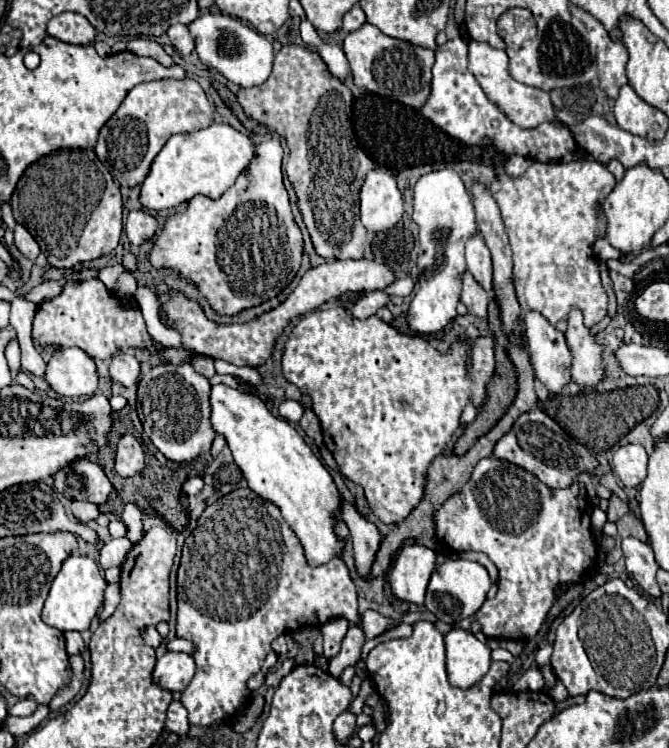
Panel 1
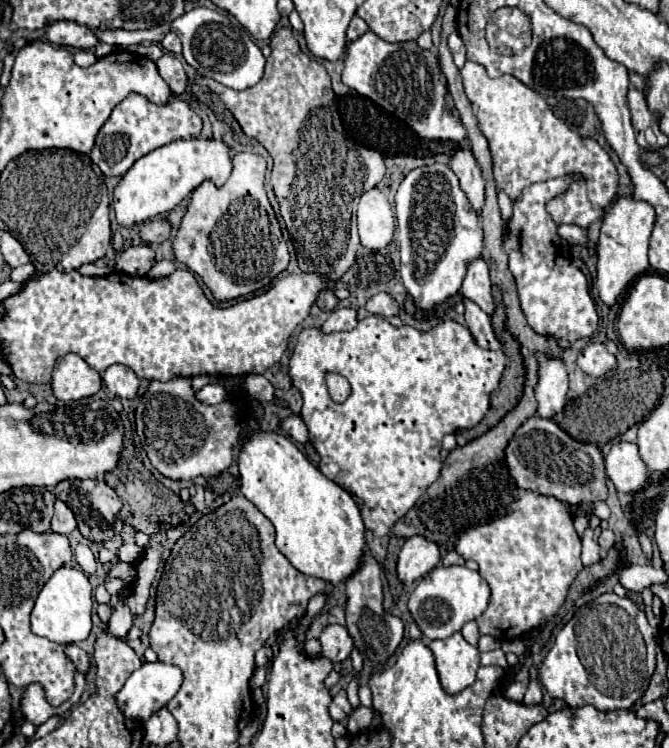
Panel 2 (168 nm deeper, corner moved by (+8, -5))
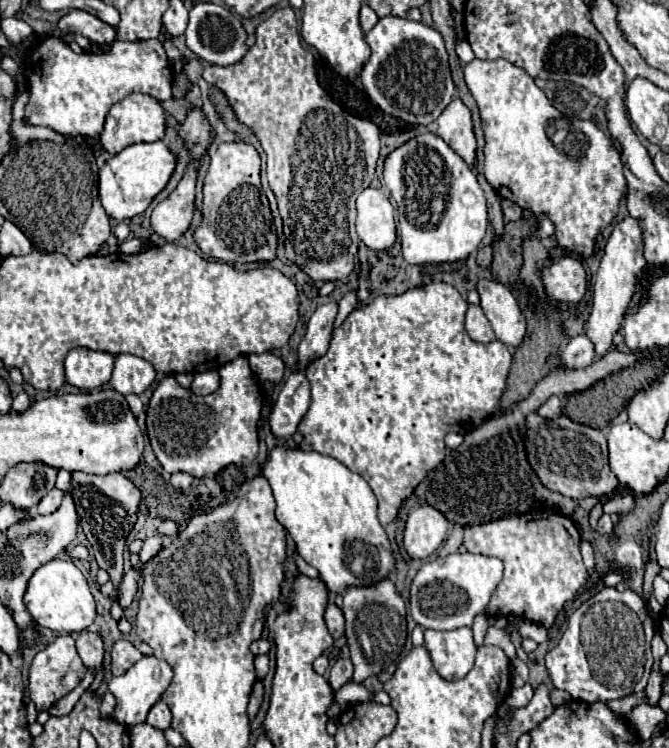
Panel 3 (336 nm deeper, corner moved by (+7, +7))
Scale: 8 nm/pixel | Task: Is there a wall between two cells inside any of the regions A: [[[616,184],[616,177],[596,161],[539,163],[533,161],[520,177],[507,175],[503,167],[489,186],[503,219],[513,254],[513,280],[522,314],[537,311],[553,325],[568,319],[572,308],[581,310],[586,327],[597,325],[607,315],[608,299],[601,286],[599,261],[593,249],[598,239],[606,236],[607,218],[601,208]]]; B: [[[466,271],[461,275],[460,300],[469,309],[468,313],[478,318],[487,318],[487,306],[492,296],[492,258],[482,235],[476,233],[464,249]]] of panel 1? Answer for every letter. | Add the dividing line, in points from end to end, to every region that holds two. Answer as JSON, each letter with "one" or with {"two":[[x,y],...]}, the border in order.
{"A":"one","B":{"two":[[466,270],[478,282],[491,294]]}}

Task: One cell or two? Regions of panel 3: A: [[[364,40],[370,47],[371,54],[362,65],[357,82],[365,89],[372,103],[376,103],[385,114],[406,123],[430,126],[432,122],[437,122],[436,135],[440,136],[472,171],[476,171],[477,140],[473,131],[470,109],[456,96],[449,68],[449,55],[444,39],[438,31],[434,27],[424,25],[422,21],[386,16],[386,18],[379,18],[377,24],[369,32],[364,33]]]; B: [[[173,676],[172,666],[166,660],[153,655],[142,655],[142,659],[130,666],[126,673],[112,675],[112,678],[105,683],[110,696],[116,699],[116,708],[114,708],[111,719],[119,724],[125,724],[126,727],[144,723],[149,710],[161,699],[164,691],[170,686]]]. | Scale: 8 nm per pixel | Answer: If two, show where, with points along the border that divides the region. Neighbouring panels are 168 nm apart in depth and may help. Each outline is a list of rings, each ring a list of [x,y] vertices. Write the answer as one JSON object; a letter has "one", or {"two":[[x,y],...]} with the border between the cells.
{"A":{"two":[[455,95],[436,118],[436,121]]},"B":"one"}

